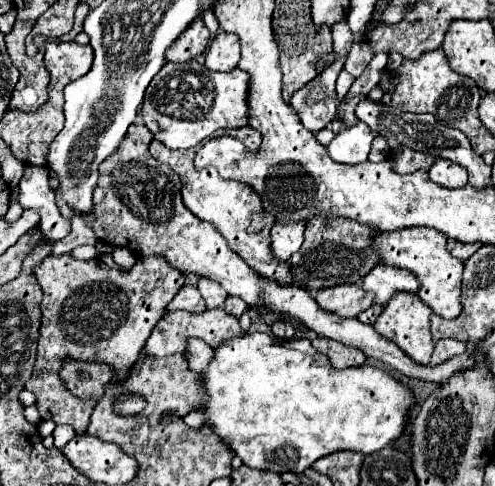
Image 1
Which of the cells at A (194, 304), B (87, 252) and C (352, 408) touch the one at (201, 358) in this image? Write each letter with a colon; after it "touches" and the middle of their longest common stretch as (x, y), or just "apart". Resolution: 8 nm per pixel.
A: apart
B: apart
C: touches (210, 362)

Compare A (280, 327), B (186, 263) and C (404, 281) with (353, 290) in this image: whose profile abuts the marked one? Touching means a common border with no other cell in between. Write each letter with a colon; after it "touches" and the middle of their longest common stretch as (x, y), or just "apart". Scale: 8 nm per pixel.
A: apart
B: touches (330, 311)
C: touches (368, 291)

